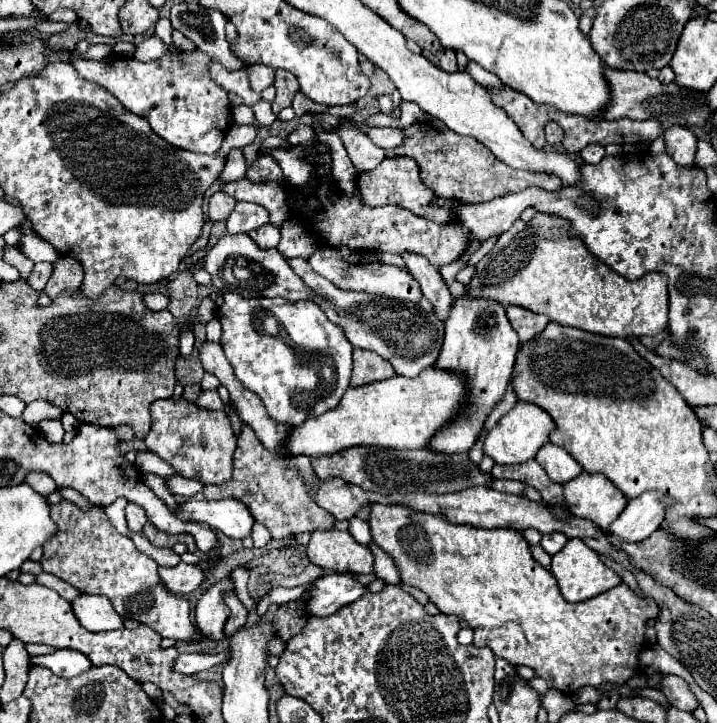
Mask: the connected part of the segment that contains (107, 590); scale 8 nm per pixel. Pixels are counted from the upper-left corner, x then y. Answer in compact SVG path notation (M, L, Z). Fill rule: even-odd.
M61 501L51 505L51 519L57 525L57 533L43 545L41 567L45 573L61 577L79 593L105 595L123 619L131 617L145 623L163 637L193 637L195 629L189 623L189 601L181 595L167 593L159 577L159 565L145 553L137 551L129 537L117 533L101 507L83 511L75 503Z

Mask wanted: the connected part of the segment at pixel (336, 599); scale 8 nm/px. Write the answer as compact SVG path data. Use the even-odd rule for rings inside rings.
M327 575L319 577L305 597L305 615L307 617L327 617L339 611L341 607L357 601L365 593L365 585L355 581L351 575Z

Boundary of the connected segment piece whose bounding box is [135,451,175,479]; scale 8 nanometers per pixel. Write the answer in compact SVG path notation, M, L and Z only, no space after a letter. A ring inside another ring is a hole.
M137 453L137 459L135 459L135 465L139 467L141 473L155 473L163 479L169 479L175 475L173 467L169 463L165 463L161 457L157 457L155 453Z

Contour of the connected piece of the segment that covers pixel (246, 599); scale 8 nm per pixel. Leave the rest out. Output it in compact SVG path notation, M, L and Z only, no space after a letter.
M237 567L229 573L229 576L234 581L237 596L239 597L243 605L245 605L246 609L248 611L254 609L256 607L256 604L249 595L247 589L247 582L249 579L248 570L244 569L243 567Z

